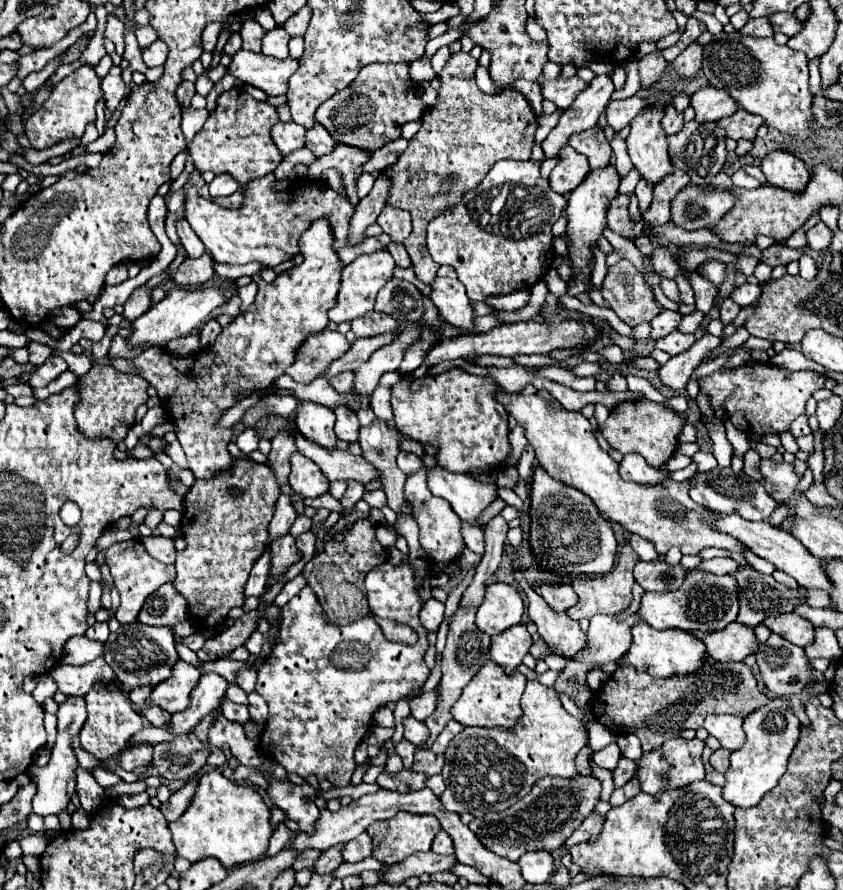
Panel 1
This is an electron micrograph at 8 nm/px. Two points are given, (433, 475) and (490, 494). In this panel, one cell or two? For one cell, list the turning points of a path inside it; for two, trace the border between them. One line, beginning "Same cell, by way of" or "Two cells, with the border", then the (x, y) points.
Same cell, by way of (455, 497)

